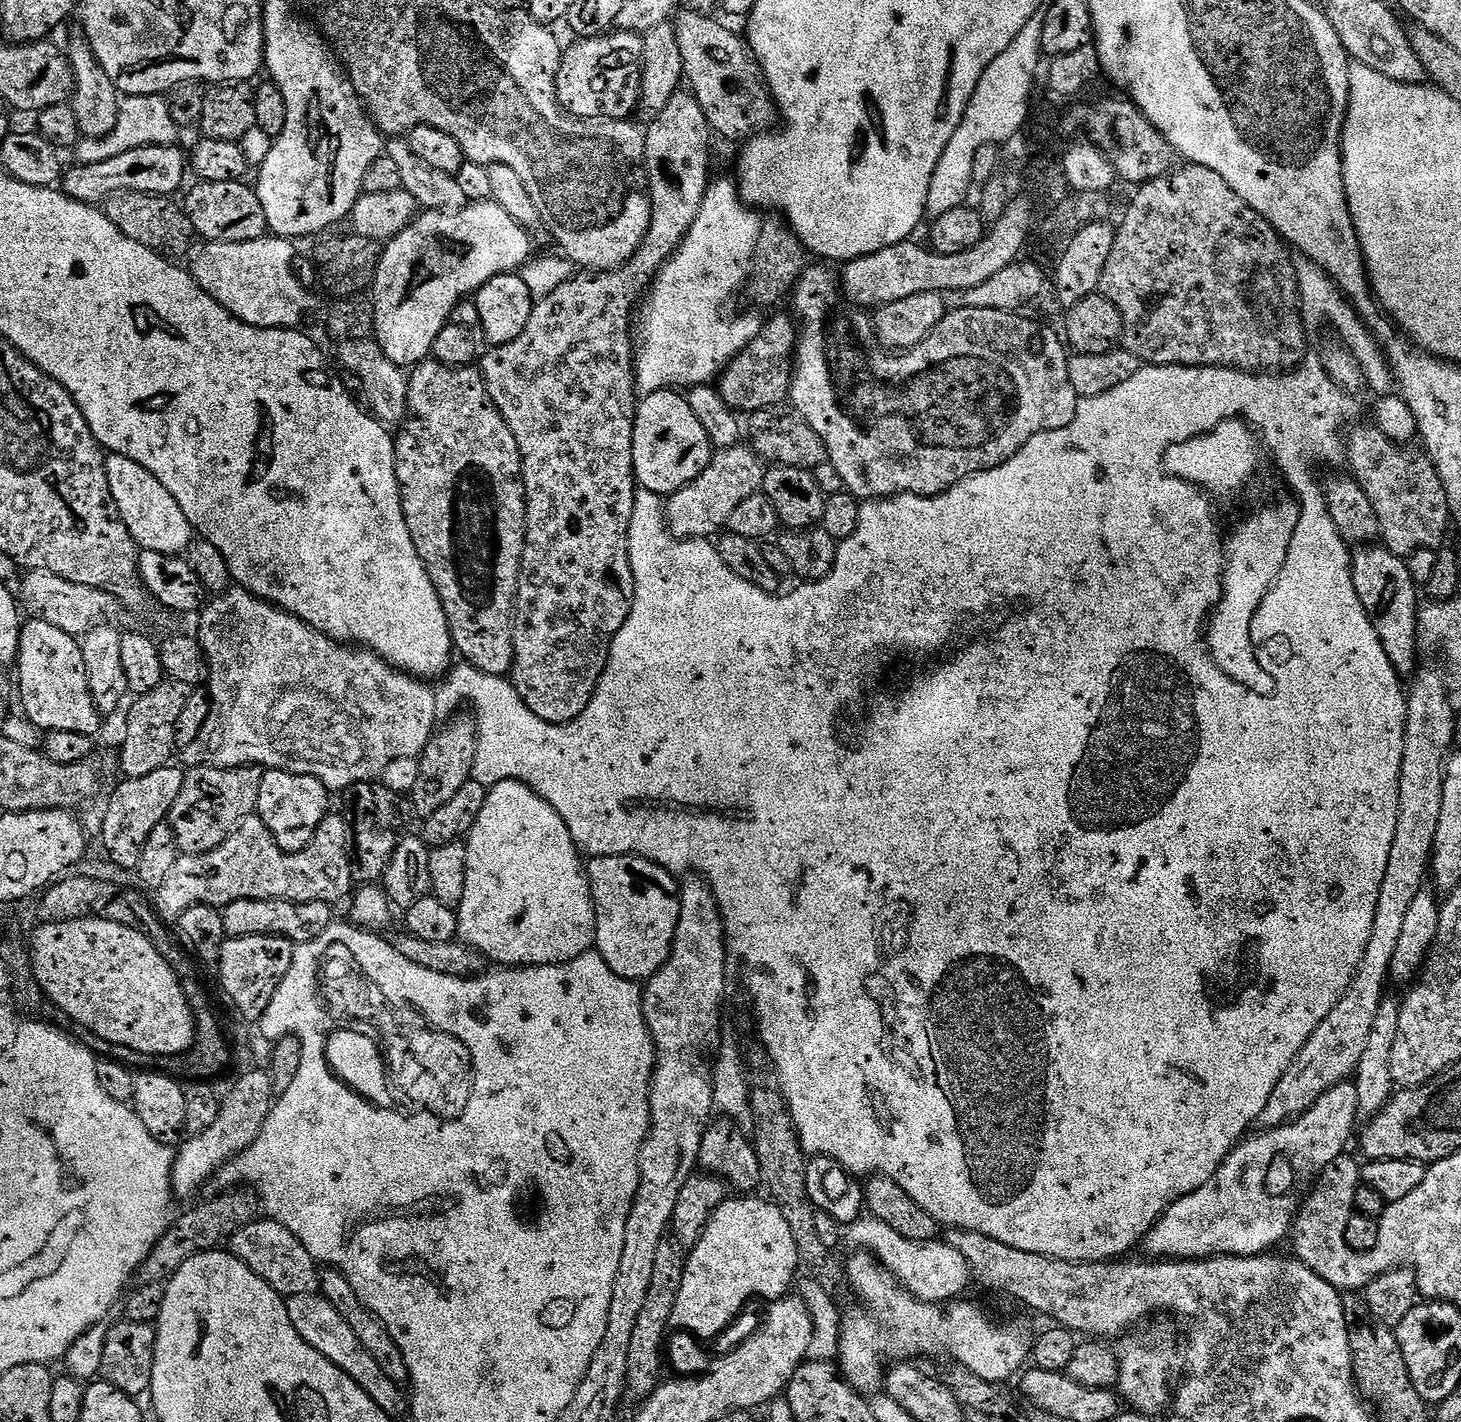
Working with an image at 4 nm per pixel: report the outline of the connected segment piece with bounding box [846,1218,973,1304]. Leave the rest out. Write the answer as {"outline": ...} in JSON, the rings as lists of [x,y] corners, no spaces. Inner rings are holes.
{"outline":[[[860,1218],[847,1225],[846,1240],[853,1244],[853,1249],[871,1252],[910,1295],[931,1304],[943,1304],[963,1297],[967,1293],[964,1291],[968,1284],[973,1283],[972,1271],[966,1258],[962,1258],[962,1254],[958,1254],[958,1250],[954,1250],[954,1246],[943,1239],[910,1242],[910,1238],[902,1238],[902,1234],[898,1234],[898,1230],[893,1230],[891,1226],[886,1226],[886,1222]]]}

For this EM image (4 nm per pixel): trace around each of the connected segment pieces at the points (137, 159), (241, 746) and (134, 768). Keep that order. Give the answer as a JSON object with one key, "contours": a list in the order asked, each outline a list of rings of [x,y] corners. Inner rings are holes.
{"contours":[[[[144,145],[100,163],[74,164],[62,176],[62,190],[72,200],[99,205],[120,192],[173,195],[188,175],[188,158],[179,145]]],[[[239,586],[229,587],[228,591],[213,595],[205,603],[199,613],[200,633],[198,639],[208,660],[208,680],[207,691],[210,693],[212,709],[210,718],[206,718],[206,726],[202,726],[202,734],[190,742],[182,750],[184,756],[183,763],[189,769],[199,768],[246,768],[255,766],[262,769],[277,768],[290,774],[302,774],[303,776],[313,776],[318,778],[333,793],[343,793],[344,789],[355,784],[367,784],[383,777],[386,766],[394,762],[394,758],[417,758],[430,742],[432,735],[437,731],[436,712],[438,713],[438,696],[432,692],[425,681],[409,676],[407,672],[401,672],[399,668],[392,667],[386,663],[377,652],[359,646],[349,646],[340,643],[339,640],[332,640],[326,634],[314,630],[306,622],[302,622],[297,616],[291,616],[283,608],[278,608],[274,604],[261,600],[252,592],[247,592],[245,588]],[[216,676],[248,676],[248,680],[216,680]]],[[[169,679],[150,694],[137,696],[131,702],[128,721],[124,724],[124,741],[120,744],[120,768],[127,778],[142,778],[153,770],[169,767],[172,752],[177,751],[176,727],[188,701],[190,688],[180,681]]]]}

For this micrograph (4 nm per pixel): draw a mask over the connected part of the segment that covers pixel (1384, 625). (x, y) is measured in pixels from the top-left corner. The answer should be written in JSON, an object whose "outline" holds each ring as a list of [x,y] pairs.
{"outline":[[[1383,546],[1357,547],[1351,553],[1351,557],[1354,590],[1358,590],[1358,598],[1378,634],[1382,646],[1389,649],[1388,657],[1393,663],[1397,663],[1399,656],[1395,648],[1410,652],[1418,648],[1416,634],[1418,586],[1414,582],[1414,578],[1410,578],[1408,561],[1405,557],[1396,556]]]}

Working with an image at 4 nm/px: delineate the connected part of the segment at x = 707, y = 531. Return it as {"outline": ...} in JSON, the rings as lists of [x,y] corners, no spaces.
{"outline":[[[737,444],[715,451],[706,470],[702,470],[698,478],[667,497],[668,529],[679,540],[712,538],[719,528],[723,529],[727,525],[730,514],[743,499],[763,489],[765,471],[765,461],[749,445]]]}

